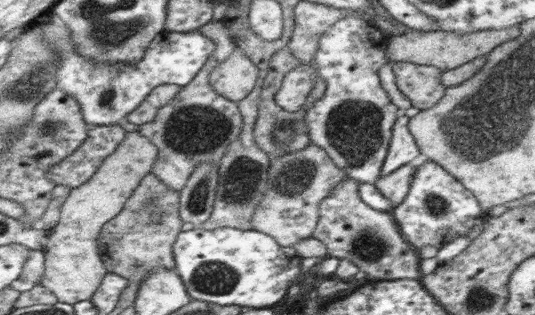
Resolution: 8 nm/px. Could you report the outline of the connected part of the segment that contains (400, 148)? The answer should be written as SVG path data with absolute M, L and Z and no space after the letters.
M406 115L396 119L396 125L392 129L392 143L388 147L388 155L386 155L386 161L382 165L382 171L380 171L378 179L394 173L396 169L400 169L404 165L408 165L420 153L420 149L416 147L414 139L408 131L408 121L410 119Z

